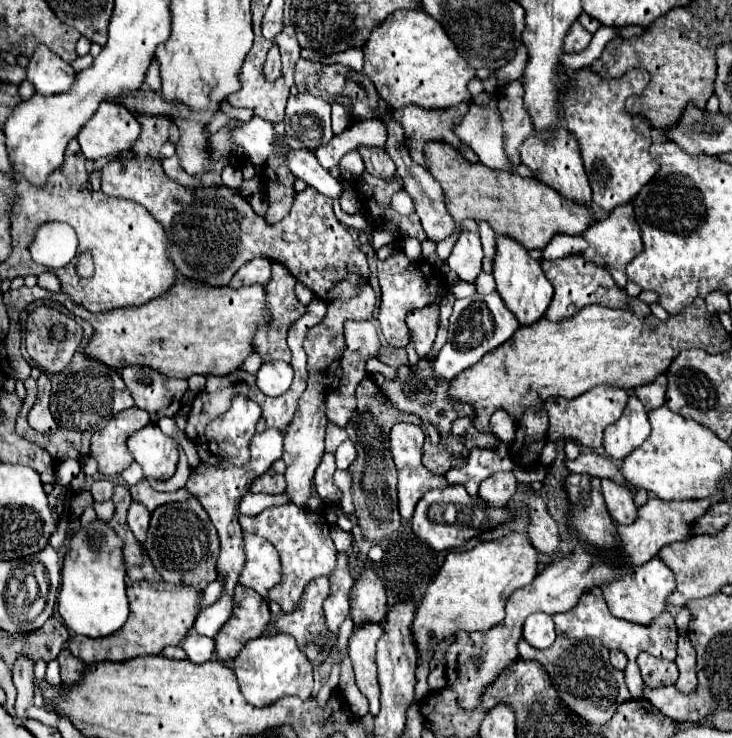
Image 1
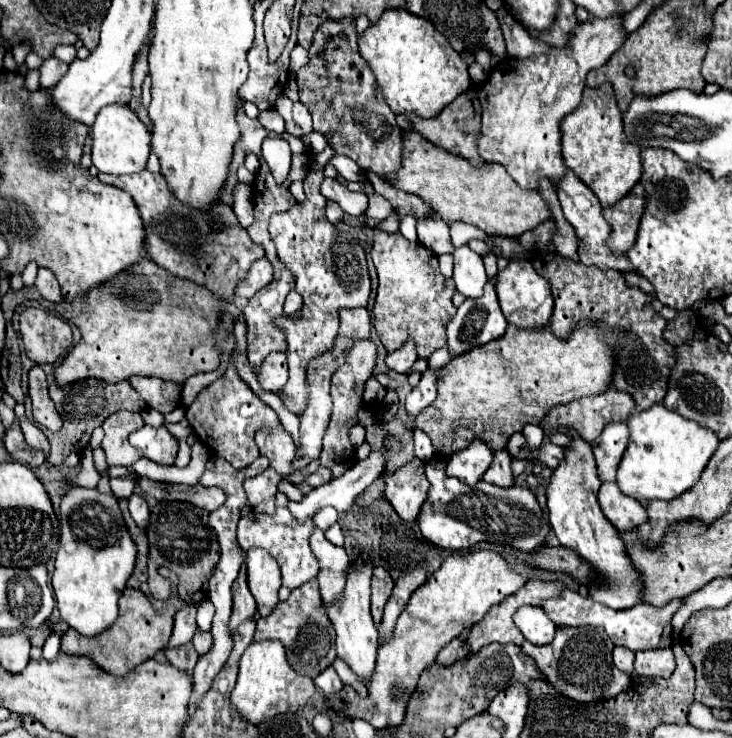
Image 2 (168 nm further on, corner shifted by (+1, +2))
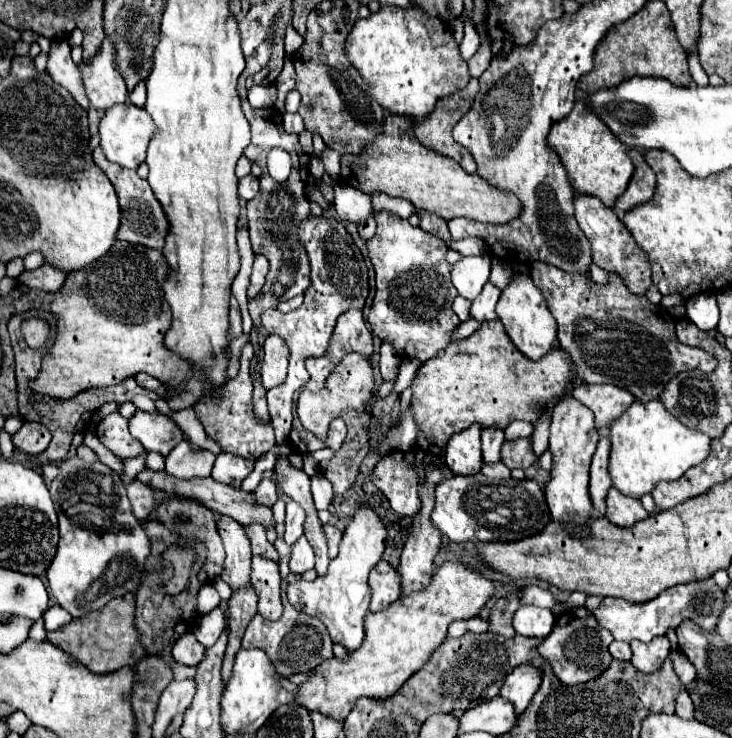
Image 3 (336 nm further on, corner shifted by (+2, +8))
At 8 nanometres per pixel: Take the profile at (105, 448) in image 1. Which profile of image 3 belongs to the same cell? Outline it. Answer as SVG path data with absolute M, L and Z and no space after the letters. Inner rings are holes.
M118 410L106 416L98 424L100 442L118 458L134 458L144 452L142 444L130 436L128 426L130 426L130 420L124 418Z

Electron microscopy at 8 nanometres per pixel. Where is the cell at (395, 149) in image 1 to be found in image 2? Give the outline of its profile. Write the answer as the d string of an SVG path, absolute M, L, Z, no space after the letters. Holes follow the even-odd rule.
M329 18L321 22L309 48L309 62L297 72L297 86L299 86L299 102L305 104L313 116L313 130L325 136L327 144L335 150L335 154L345 154L365 172L375 172L379 176L393 174L399 168L401 130L395 122L395 114L391 112L381 90L377 88L369 64L357 52L355 18L343 18L343 20Z

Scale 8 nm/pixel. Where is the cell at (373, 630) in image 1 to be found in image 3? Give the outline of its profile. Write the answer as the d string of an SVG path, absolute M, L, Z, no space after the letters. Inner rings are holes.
M360 508L354 516L354 520L346 526L344 530L344 538L340 542L340 554L330 560L330 566L328 566L328 572L324 578L316 578L314 582L304 582L304 580L294 580L290 582L288 586L288 600L290 604L298 610L298 612L304 612L304 614L310 614L310 616L318 616L328 632L330 632L330 638L334 644L342 644L348 652L354 652L362 640L364 640L364 618L368 614L368 602L370 602L370 588L368 588L368 572L376 566L376 562L382 558L382 552L384 552L384 542L386 542L386 530L380 522L380 518L370 510L370 508Z

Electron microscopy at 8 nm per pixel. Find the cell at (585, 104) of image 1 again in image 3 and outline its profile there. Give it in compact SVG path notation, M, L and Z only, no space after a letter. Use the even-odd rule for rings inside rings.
M580 96L572 112L552 126L548 144L558 152L562 164L566 166L574 192L598 196L606 206L614 206L614 200L626 190L630 182L634 164L630 160L628 148L606 128L606 124L602 124L602 120L598 120L598 116L594 116L588 96Z

